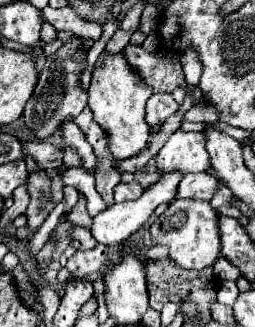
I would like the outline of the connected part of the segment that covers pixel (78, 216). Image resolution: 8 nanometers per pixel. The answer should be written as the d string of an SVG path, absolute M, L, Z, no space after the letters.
M79 193L79 203L77 203L75 211L71 211L71 215L67 215L67 219L69 219L71 223L81 225L81 227L91 227L91 217L89 217L85 205L87 205L87 199L85 199L83 193Z

